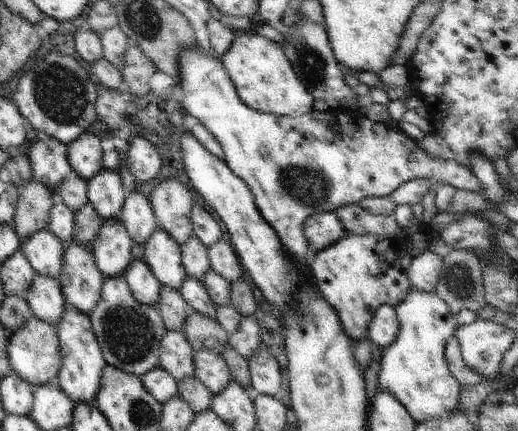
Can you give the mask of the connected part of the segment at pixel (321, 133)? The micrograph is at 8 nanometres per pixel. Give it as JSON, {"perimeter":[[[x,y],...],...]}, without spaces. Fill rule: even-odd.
{"perimeter":[[[198,45],[196,48],[182,48],[180,58],[178,58],[178,76],[180,76],[180,80],[178,80],[177,85],[180,86],[184,95],[183,100],[180,102],[182,108],[186,110],[187,114],[198,119],[200,124],[205,126],[214,135],[214,138],[222,147],[224,154],[223,160],[230,167],[230,170],[249,186],[254,195],[256,206],[258,206],[258,210],[260,210],[260,214],[264,216],[264,220],[266,220],[266,222],[274,228],[274,232],[278,234],[278,238],[280,238],[280,242],[282,242],[286,254],[288,254],[290,258],[294,256],[294,260],[298,260],[302,265],[306,265],[306,258],[308,258],[308,252],[310,252],[310,250],[308,250],[308,239],[304,236],[303,224],[306,218],[312,216],[313,213],[319,211],[319,209],[336,212],[336,210],[342,208],[342,206],[362,202],[362,200],[368,197],[389,197],[401,184],[414,179],[428,179],[433,183],[440,180],[440,182],[444,182],[444,184],[452,184],[452,186],[455,186],[457,189],[470,190],[478,194],[482,192],[482,186],[484,186],[484,184],[480,184],[480,180],[475,177],[475,174],[471,170],[468,170],[465,166],[460,166],[460,164],[454,162],[454,160],[430,158],[430,156],[428,156],[418,144],[415,144],[412,139],[407,137],[400,128],[390,127],[386,123],[377,123],[367,116],[364,116],[364,114],[360,114],[359,110],[342,109],[339,114],[334,110],[326,111],[325,113],[313,110],[312,112],[298,117],[276,116],[276,114],[266,114],[265,112],[252,110],[252,108],[246,106],[242,100],[239,99],[238,92],[235,91],[234,82],[232,82],[228,70],[224,68],[224,64],[222,64],[221,60],[216,60],[216,58],[208,56]]]}

